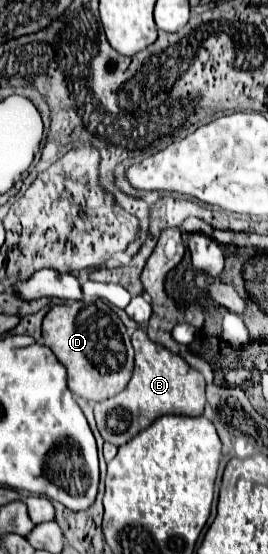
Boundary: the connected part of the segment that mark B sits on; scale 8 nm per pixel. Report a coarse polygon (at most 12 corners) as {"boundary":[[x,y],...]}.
{"boundary":[[131,336],[135,372],[95,404],[121,446],[165,414],[201,416],[205,378],[181,356]]}

